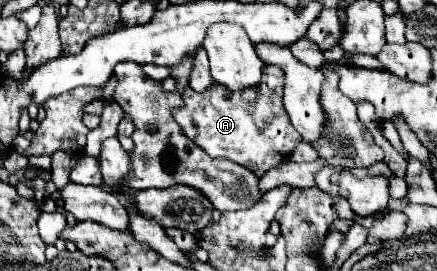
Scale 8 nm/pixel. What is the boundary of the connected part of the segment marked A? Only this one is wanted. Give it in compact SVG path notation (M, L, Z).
M265 65L257 93L243 93L243 109L241 91L227 91L227 87L219 87L217 83L203 93L187 87L181 97L183 107L173 115L183 133L211 157L235 161L251 169L259 178L267 169L287 159L301 141L299 133L287 119L287 111L283 111L283 71L279 67Z

